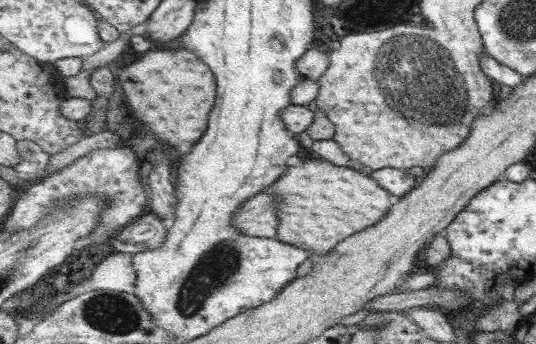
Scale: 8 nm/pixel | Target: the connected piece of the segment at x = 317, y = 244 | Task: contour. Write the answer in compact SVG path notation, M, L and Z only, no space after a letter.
M315 158L302 160L296 167L287 167L286 177L282 177L282 181L276 181L272 187L264 189L267 193L274 189L274 197L280 199L278 217L282 217L282 223L278 223L275 238L322 255L344 237L376 224L398 197L388 195L385 189L380 189L368 177Z

